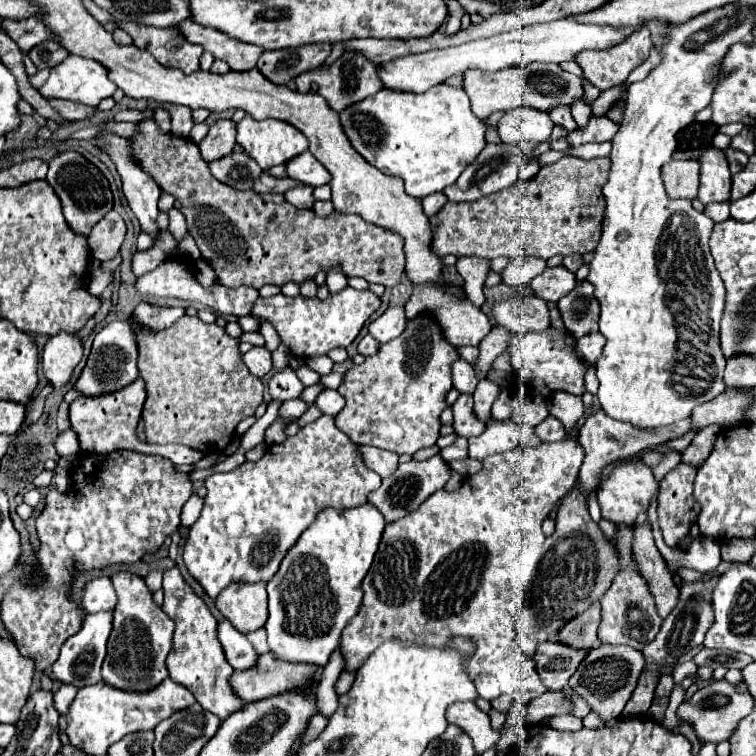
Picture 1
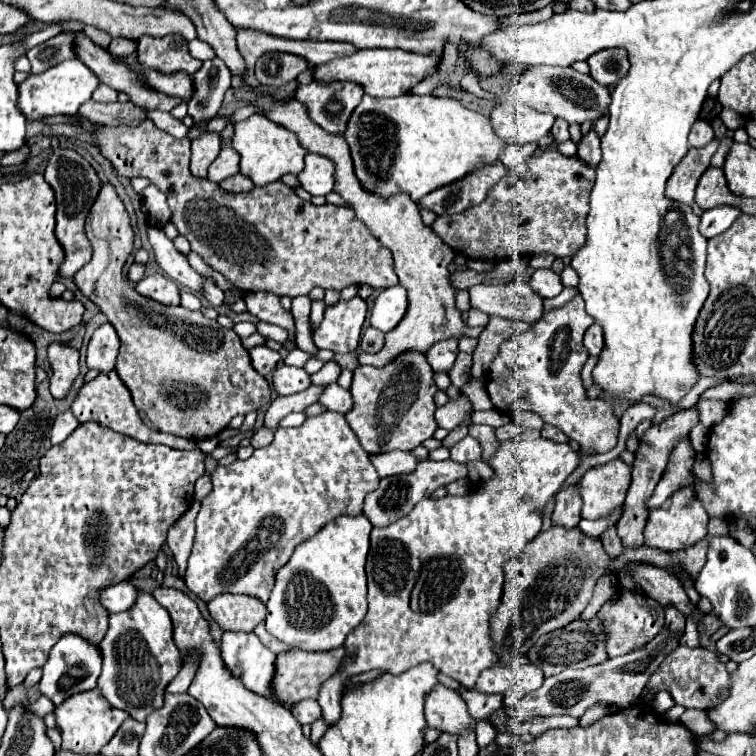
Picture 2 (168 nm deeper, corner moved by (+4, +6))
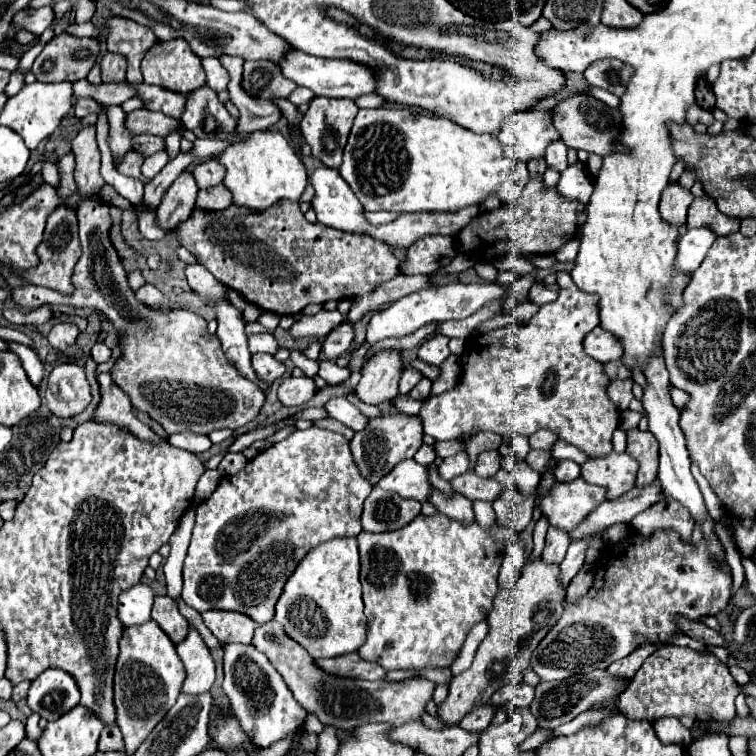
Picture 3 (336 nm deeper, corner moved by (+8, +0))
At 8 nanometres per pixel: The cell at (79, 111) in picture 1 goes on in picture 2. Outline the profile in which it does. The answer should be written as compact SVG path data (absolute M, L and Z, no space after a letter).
M88 101L78 109L78 115L86 117L94 125L120 125L120 123L140 123L146 119L146 111L134 103L98 103Z

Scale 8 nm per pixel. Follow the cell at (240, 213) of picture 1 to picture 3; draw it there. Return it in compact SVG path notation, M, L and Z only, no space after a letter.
M294 201L272 205L268 213L250 213L236 205L216 213L194 211L190 219L176 229L176 233L180 243L192 251L222 285L240 291L248 303L276 315L298 315L310 303L352 299L360 293L372 291L380 281L388 281L398 275L398 259L388 245L372 241L370 237L356 237L356 233L340 233L338 229L328 229L320 223L308 223Z

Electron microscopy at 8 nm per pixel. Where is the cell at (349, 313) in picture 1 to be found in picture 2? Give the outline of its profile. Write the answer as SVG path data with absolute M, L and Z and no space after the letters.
M360 295L352 299L326 307L324 319L316 331L312 331L312 339L318 349L332 349L334 353L348 353L358 347L360 329L366 317L366 301Z

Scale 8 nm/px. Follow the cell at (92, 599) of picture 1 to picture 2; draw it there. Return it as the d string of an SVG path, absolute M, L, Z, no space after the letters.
M118 583L118 585L108 585L100 589L100 603L108 613L120 613L132 607L136 601L136 587L132 583Z

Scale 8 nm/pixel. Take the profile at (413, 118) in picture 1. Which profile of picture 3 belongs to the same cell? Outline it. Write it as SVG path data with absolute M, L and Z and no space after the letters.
M360 109L348 145L340 175L352 187L364 211L394 211L394 213L454 213L468 205L480 205L488 195L500 193L508 181L514 163L502 153L500 141L492 135L476 135L452 121L434 115L412 115L408 109Z

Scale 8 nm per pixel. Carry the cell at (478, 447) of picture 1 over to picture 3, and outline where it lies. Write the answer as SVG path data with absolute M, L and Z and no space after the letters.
M458 453L454 457L448 457L438 467L438 475L444 481L452 481L454 477L458 477L458 475L462 475L466 471L468 471L468 453Z

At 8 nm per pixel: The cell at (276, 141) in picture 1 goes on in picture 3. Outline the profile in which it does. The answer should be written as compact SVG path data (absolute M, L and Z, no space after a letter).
M256 131L250 139L230 145L218 157L226 167L224 185L232 193L232 203L248 207L252 213L262 213L280 201L298 201L306 189L308 175L300 155L290 145L290 139L276 131Z

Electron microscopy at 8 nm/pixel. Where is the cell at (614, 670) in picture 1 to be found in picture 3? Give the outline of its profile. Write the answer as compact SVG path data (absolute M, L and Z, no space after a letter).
M536 727L536 731L530 737L526 737L522 743L518 743L518 733L516 733L516 745L518 745L516 753L537 749L551 734L551 731Z

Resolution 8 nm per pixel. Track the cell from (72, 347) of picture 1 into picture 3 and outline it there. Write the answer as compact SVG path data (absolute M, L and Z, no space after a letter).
M62 363L54 367L48 377L46 401L48 409L60 419L80 415L92 401L84 369L76 363Z

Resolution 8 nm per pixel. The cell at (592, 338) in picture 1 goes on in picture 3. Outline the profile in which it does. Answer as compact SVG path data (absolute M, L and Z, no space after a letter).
M596 327L592 333L588 333L588 337L584 339L584 351L600 363L608 363L624 355L622 343L602 327Z

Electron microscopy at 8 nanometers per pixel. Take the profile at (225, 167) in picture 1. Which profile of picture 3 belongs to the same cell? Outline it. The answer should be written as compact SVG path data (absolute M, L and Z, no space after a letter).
M214 159L208 163L198 163L194 167L194 179L198 189L210 189L214 185L220 185L224 179L224 167Z

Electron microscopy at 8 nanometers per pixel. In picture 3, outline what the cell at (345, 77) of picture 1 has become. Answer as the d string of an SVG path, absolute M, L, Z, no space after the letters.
M314 97L310 103L308 113L304 115L302 123L300 123L300 131L306 139L306 143L312 149L312 155L324 163L324 167L332 167L338 169L342 163L342 153L346 147L346 139L352 127L352 121L358 113L358 107L352 99L344 99L344 101L336 101L336 99L326 99L326 97Z

